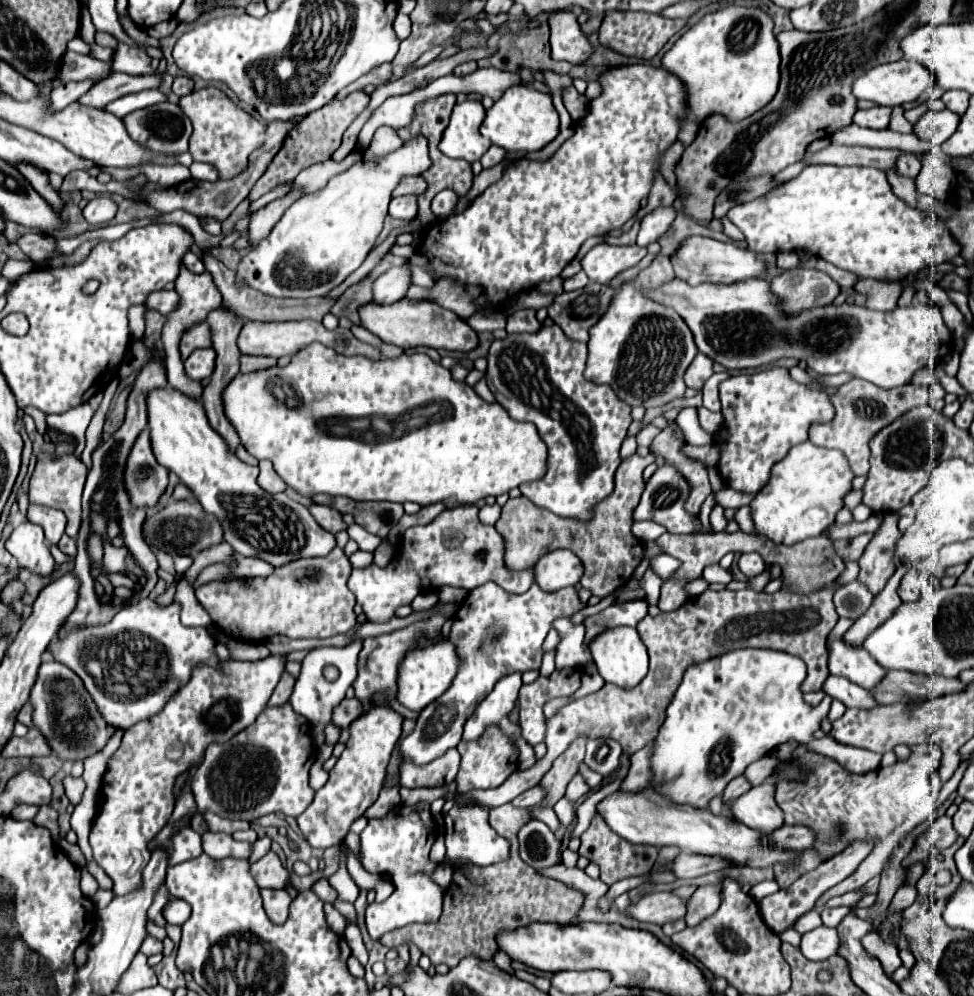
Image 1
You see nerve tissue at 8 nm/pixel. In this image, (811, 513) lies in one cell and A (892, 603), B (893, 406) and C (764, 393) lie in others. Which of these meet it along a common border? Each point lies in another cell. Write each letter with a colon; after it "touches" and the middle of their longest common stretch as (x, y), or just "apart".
A: apart
B: touches (836, 449)
C: touches (777, 463)

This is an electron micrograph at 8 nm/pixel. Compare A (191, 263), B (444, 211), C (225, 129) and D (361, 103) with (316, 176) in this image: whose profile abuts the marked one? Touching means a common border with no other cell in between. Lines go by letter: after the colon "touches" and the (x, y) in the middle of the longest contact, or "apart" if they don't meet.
A: apart
B: apart
C: apart
D: touches (311, 164)

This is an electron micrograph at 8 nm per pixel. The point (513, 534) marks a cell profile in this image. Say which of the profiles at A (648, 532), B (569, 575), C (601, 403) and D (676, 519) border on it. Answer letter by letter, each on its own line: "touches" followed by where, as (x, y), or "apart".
A: touches (633, 533)
B: touches (566, 549)
C: touches (572, 516)
D: touches (638, 502)

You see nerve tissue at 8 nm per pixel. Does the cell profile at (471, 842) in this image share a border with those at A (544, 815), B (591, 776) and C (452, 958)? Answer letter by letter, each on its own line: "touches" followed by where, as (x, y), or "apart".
A: apart
B: apart
C: touches (501, 836)

